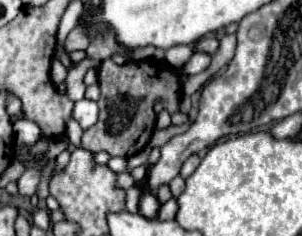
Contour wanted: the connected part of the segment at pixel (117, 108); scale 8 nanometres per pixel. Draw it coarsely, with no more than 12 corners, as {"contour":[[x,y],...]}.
{"contour":[[164,60],[100,64],[100,118],[82,146],[128,158],[154,132],[156,100],[182,94]]}

